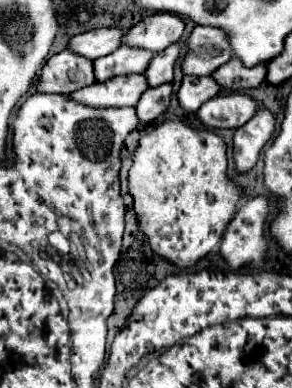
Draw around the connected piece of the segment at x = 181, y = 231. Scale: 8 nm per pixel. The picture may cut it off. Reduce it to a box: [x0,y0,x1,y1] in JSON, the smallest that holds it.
[130,120,244,268]

